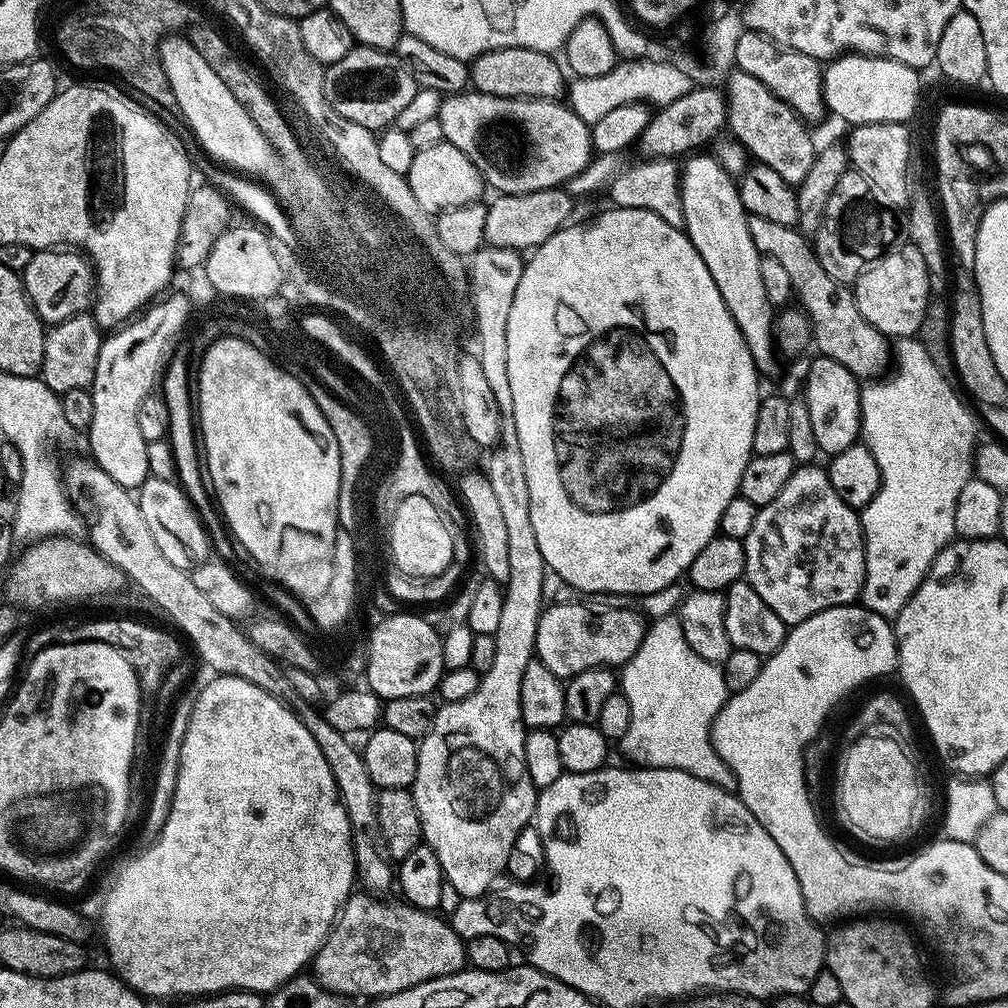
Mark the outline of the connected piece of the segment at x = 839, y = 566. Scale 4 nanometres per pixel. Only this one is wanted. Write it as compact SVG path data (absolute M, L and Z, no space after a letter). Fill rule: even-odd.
M811 463L795 468L778 498L758 509L754 526L743 540L746 554L743 579L754 586L758 598L762 598L786 626L806 622L806 618L827 608L857 603L864 590L866 554L860 512L838 498L838 490L834 490L827 471L816 467Z

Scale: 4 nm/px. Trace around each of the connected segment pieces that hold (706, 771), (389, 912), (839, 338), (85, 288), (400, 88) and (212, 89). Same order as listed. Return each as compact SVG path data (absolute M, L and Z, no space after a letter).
M673 614L671 616L658 617L647 625L642 638L642 646L638 646L636 653L628 659L627 664L623 665L622 671L618 676L618 684L622 689L622 695L630 702L630 730L626 730L626 734L618 742L618 748L624 751L624 756L628 759L625 761L641 768L686 770L686 774L690 774L694 778L702 778L702 782L710 782L715 788L721 788L727 792L736 792L736 775L730 770L730 766L726 766L726 762L722 762L722 758L718 758L718 754L712 745L712 723L716 715L722 710L722 706L728 701L730 695L724 681L724 669L719 664L706 662L706 658L698 658L698 654L694 654L694 650L690 650L690 642L686 642L686 634L682 634L682 622L679 615Z
M363 890L349 896L310 965L315 980L324 989L341 997L361 992L379 998L410 990L439 976L449 976L465 967L465 941L445 917L443 920L435 911L399 903L387 904L384 898Z
M749 216L748 229L750 230L750 238L761 256L775 258L786 269L792 283L795 299L797 301L800 299L798 301L799 307L807 316L808 323L812 325L811 343L814 348L817 348L815 351L821 356L846 366L846 370L850 370L850 374L854 374L857 381L871 382L883 377L889 371L894 360L894 348L889 337L882 335L877 328L870 326L870 322L866 322L866 318L862 318L862 310L858 310L856 305L855 291L849 285L839 284L837 280L830 278L830 274L826 274L826 270L822 270L822 262L816 256L815 247L800 231L799 227L781 226L780 223L770 222L766 218Z
M76 250L33 251L30 262L24 267L22 279L32 309L48 326L87 313L94 300L94 269Z
M354 46L346 58L338 58L338 62L327 65L324 70L326 102L330 102L342 118L350 118L350 122L373 130L395 125L398 114L410 106L417 87L410 70L402 66L395 54L383 48Z
M173 34L165 36L160 42L160 69L166 74L170 82L170 90L174 94L177 106L180 108L180 116L188 125L189 130L196 138L196 143L204 150L212 160L235 170L246 177L255 178L260 182L268 182L268 179L275 177L278 172L277 161L270 142L262 136L258 126L254 124L250 115L247 114L242 104L230 94L229 87L218 78L210 65L198 54L191 42L183 35Z

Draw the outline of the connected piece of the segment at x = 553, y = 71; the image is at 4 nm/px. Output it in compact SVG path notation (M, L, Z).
M499 48L483 52L470 64L470 84L477 92L491 96L525 96L539 100L560 100L566 92L565 69L555 55L529 48Z

